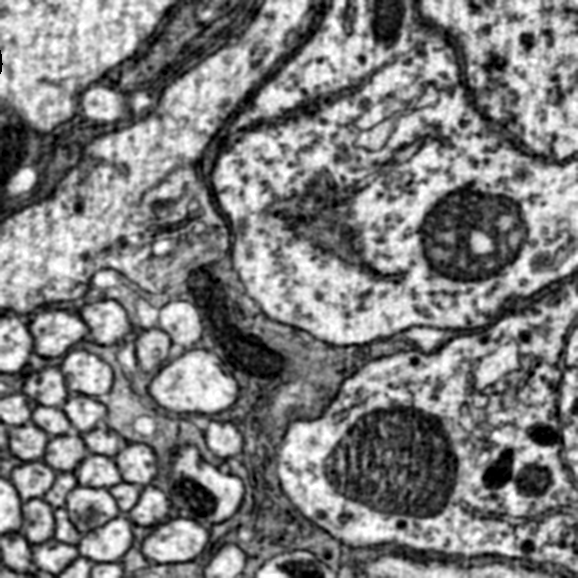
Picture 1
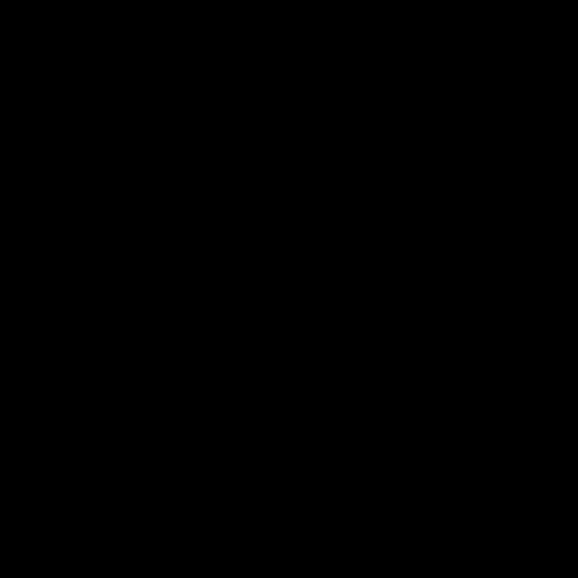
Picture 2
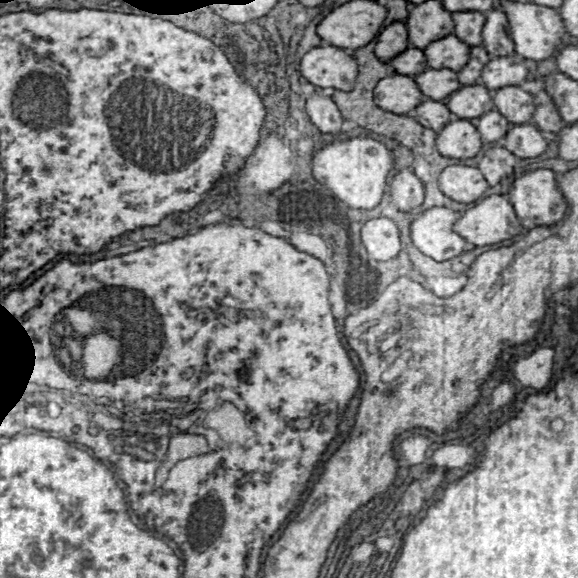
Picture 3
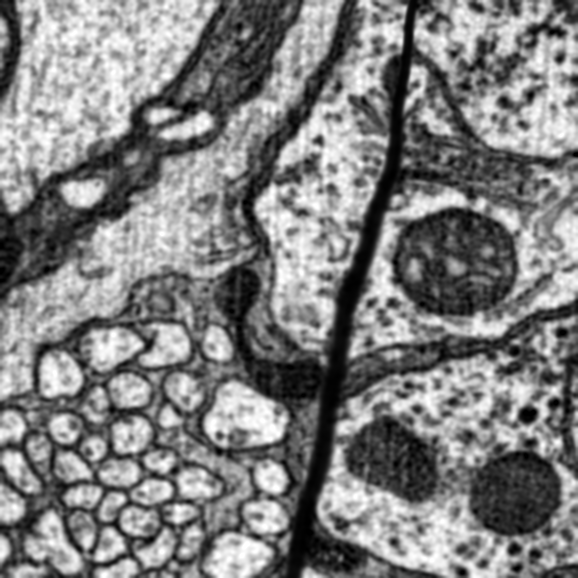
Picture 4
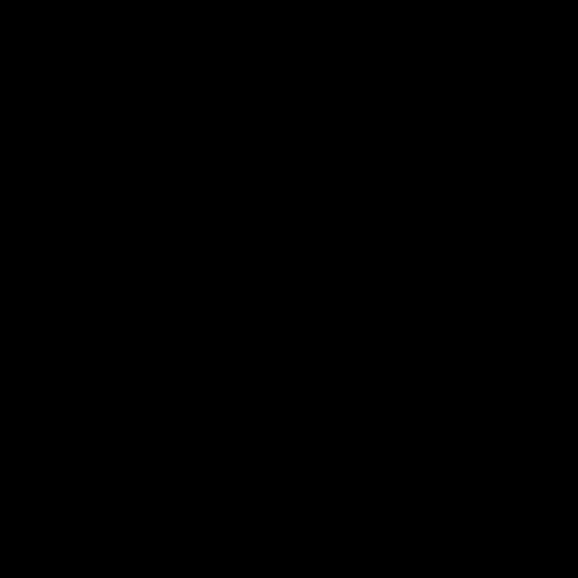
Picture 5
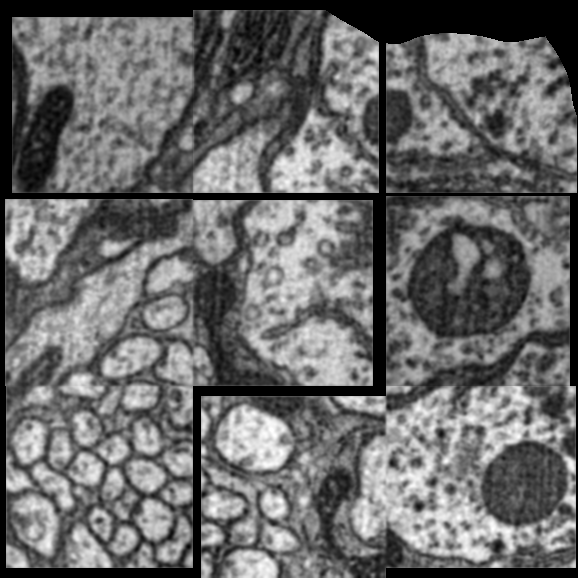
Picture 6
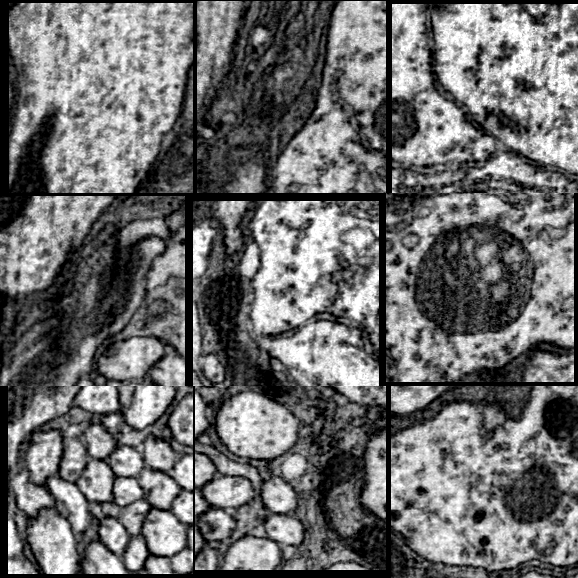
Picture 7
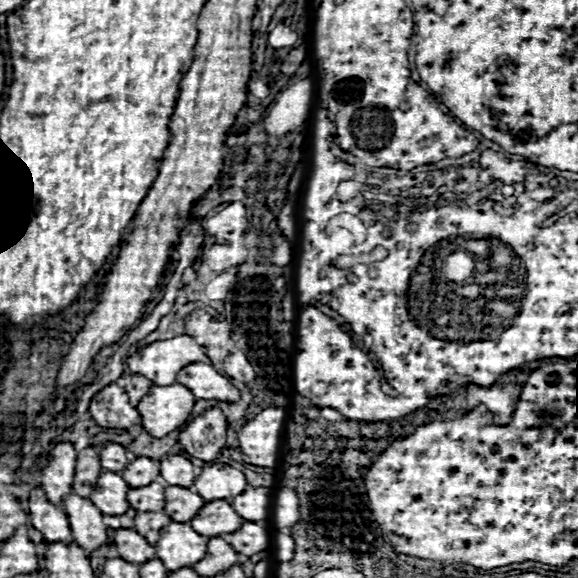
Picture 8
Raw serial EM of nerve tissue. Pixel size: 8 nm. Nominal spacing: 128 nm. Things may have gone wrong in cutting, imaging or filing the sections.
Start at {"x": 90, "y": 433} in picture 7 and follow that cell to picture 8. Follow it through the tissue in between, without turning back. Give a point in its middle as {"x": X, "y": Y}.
{"x": 114, "y": 456}

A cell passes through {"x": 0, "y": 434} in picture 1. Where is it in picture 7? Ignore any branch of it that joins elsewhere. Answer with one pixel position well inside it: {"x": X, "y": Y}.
{"x": 75, "y": 454}

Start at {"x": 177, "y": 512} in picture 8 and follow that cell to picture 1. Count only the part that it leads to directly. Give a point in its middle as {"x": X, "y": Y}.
{"x": 64, "y": 453}

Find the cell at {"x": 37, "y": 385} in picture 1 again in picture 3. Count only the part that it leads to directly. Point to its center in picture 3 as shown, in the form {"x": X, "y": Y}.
{"x": 496, "y": 163}

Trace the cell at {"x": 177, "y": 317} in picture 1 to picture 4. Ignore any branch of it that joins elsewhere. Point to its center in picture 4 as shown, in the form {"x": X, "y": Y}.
{"x": 217, "y": 347}

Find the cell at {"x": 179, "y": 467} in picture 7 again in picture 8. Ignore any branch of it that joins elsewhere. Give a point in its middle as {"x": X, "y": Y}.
{"x": 218, "y": 483}

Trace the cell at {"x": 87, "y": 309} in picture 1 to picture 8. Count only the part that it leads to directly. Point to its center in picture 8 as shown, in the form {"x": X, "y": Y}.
{"x": 206, "y": 382}

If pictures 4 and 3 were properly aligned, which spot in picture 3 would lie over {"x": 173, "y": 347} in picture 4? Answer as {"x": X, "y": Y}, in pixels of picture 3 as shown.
{"x": 414, "y": 224}

